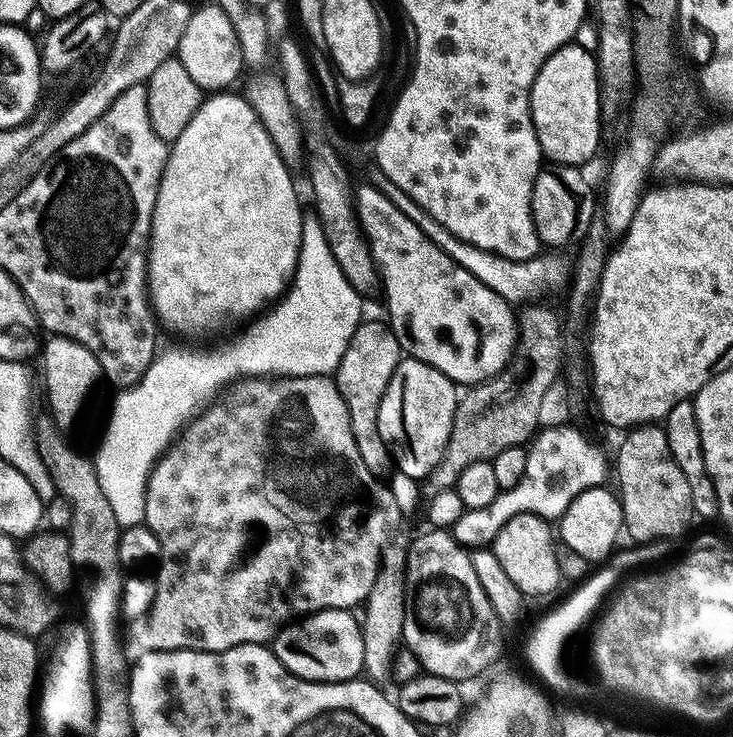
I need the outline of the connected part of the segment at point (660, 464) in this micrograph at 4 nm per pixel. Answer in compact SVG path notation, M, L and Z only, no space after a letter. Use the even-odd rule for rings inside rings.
M640 425L631 429L618 448L616 474L620 482L625 533L633 543L676 538L693 517L690 486L670 454L661 425Z

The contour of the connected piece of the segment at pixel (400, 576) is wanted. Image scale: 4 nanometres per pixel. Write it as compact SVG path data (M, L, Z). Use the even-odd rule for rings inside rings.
M396 542L384 545L380 555L378 574L370 594L363 602L362 627L364 630L364 672L373 682L384 682L391 675L392 658L398 650L404 635L404 587L406 586L407 547L399 548Z

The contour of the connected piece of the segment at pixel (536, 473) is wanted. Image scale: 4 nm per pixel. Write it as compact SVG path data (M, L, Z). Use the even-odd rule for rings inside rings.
M571 423L557 428L544 428L531 441L526 458L526 474L518 486L510 486L498 493L490 506L465 508L462 518L450 529L452 537L463 548L475 550L492 545L498 538L498 530L518 514L534 514L549 522L559 521L578 494L601 487L604 480L604 456Z

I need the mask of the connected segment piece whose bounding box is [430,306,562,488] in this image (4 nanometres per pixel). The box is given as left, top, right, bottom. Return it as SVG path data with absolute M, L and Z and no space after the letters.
M528 306L519 313L516 350L503 372L471 385L465 391L468 393L457 399L450 442L446 442L444 456L430 477L436 488L453 487L458 474L470 462L492 461L502 450L527 445L537 435L542 394L561 375L562 365L561 317L540 307L544 306Z

